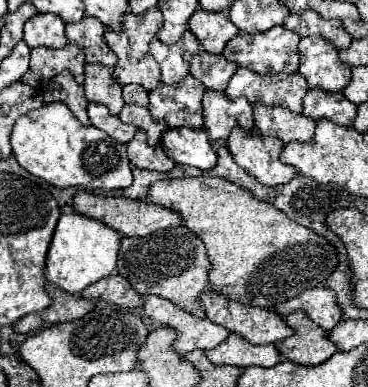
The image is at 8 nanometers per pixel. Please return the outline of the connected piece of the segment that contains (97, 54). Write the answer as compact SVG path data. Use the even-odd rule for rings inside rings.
M84 16L80 22L66 24L66 38L68 42L76 44L86 54L88 64L104 64L116 66L116 56L108 54L108 46L104 42L104 28L94 18Z

